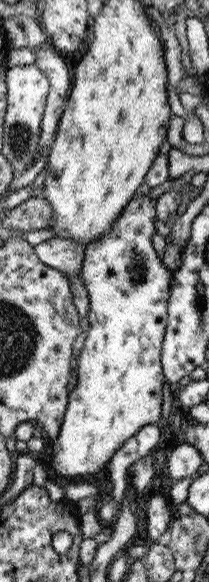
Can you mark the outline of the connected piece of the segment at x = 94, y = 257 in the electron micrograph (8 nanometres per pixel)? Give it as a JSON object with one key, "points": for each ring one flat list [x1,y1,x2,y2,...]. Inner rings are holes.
{"points":[[145,194,137,199,132,199,122,215,118,217,118,221,114,221,110,229,105,234,102,234,101,238,96,241,96,243,95,241,91,241,85,247,81,281,90,301,89,312,85,319,85,322,89,323,89,329,85,333,87,337,81,349,81,354,76,360,76,364,78,365,76,368,78,378,74,389,70,390,69,405,68,408,66,408,65,415,66,419,62,421,61,431,58,432,58,435,54,439,48,440,48,446,51,447,51,458,48,467,51,466,52,469,54,469,60,477,64,477,64,479,80,479,80,477,86,477,86,475,96,475,96,473,100,473,102,468,107,466,109,461,113,459,117,449,120,449,126,441,130,440,131,437,136,435,136,433,146,425,157,424,160,415,163,415,164,397,162,397,162,395,164,395,164,391,162,391,162,387,164,387,164,385,162,385,162,381,164,381,164,375,162,375,163,367,160,367,160,349,162,349,162,342,167,324,170,283,172,283,174,276,172,276,173,271,168,270,168,268,164,266,160,259,160,253,157,252,152,245,152,236,156,234,154,229,155,218,157,216,156,203,156,199]]}

